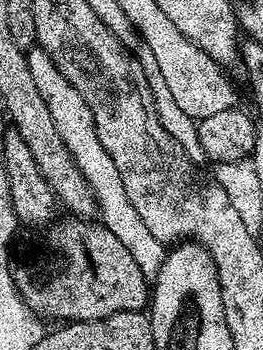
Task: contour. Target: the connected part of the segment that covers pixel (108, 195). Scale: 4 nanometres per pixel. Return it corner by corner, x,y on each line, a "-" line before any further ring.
31,50
28,58
32,69
32,79
36,82
40,95
44,97
44,101
47,102
52,112
56,129
59,130
60,137
67,145
68,151
72,153
77,168
84,175
85,181
96,197
100,222
124,244
124,249
128,249
130,256
136,260
136,265
140,265
140,273
144,273
147,281
153,281
160,273
160,265
164,265
166,260
167,244
156,241
156,237
152,237
140,213
136,213
136,209
132,206
132,201
129,200
128,193
124,190
124,181
120,178
120,169
116,169
116,163
108,157
107,151
96,136
95,119
92,117
91,110
88,109
87,102
56,69
56,65
50,60
50,55
46,51

